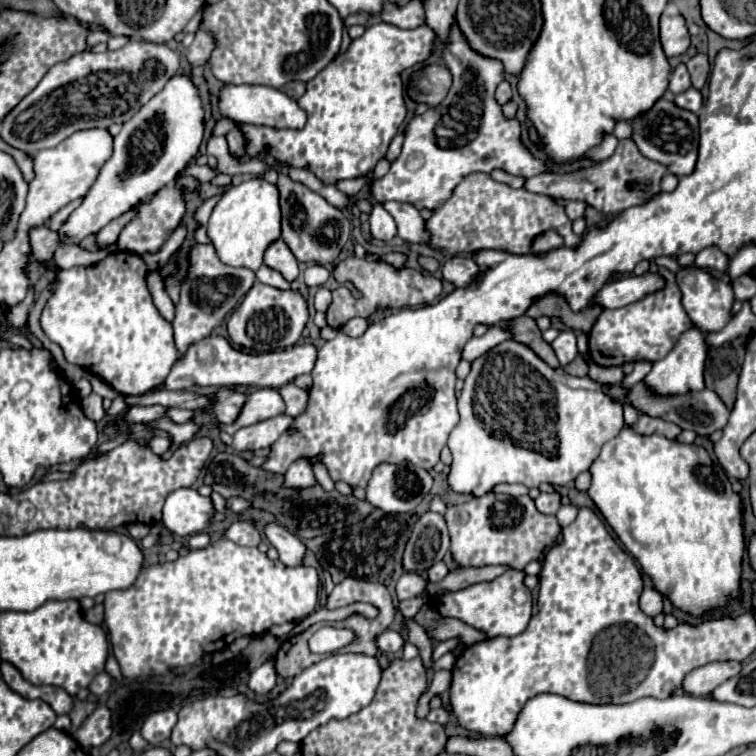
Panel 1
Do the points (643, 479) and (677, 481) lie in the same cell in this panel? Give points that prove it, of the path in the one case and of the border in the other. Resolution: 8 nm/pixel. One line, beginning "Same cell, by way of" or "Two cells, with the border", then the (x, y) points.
Same cell, by way of (659, 474)

